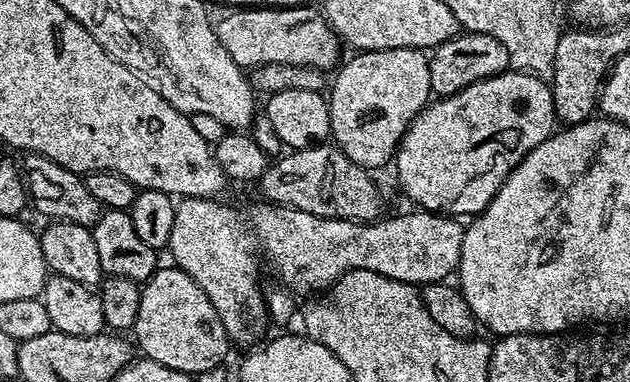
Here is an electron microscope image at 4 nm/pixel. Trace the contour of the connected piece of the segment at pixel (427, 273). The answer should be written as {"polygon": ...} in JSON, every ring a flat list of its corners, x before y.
{"polygon":[[210,197,182,198,175,206,169,254,177,268,185,271,185,275,189,275,189,279,193,279,193,283,209,295,209,303,213,303,213,311,221,315,221,323,225,323,225,331,232,342,245,340,251,333,255,316,264,312,264,294,259,287,259,264,263,257,279,272,283,280,280,282,299,295,310,289,330,290,340,277,354,269,373,271,406,285,422,287,446,282,450,278,447,276,450,273,452,276,459,267,465,225,462,220,442,213,414,211,368,223,343,221,339,217,318,217,309,215,309,211,286,209,284,205,270,203,259,203,256,209,246,213,235,205,222,205,221,202]]}

